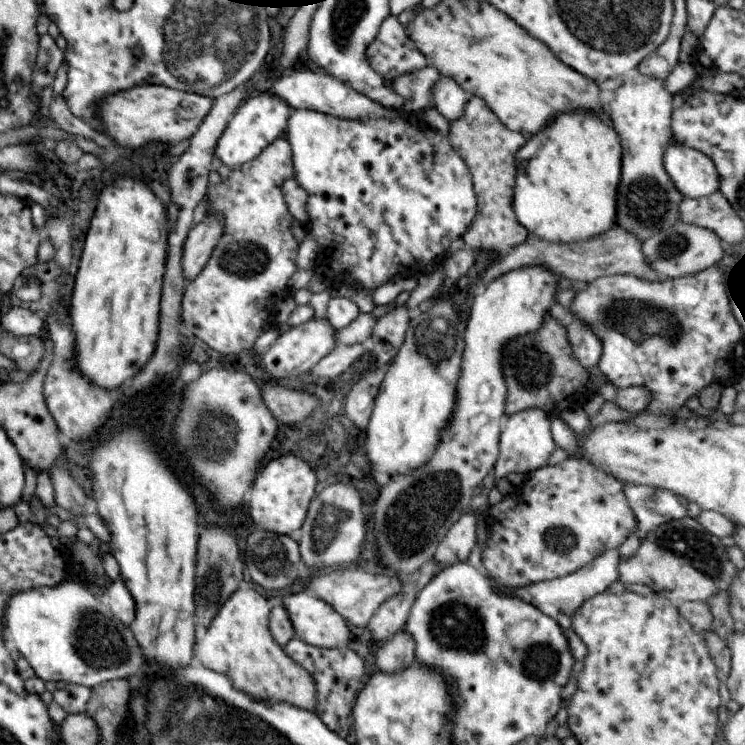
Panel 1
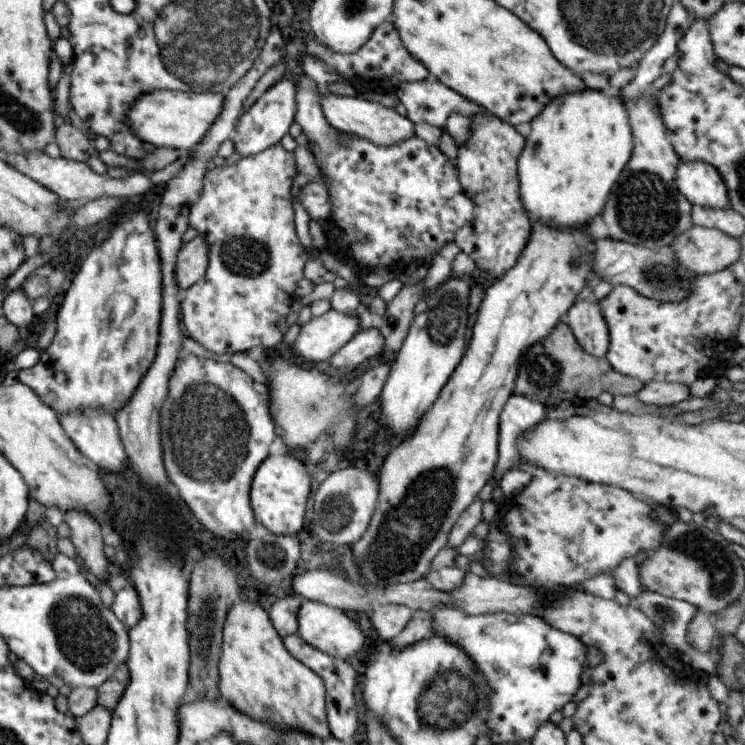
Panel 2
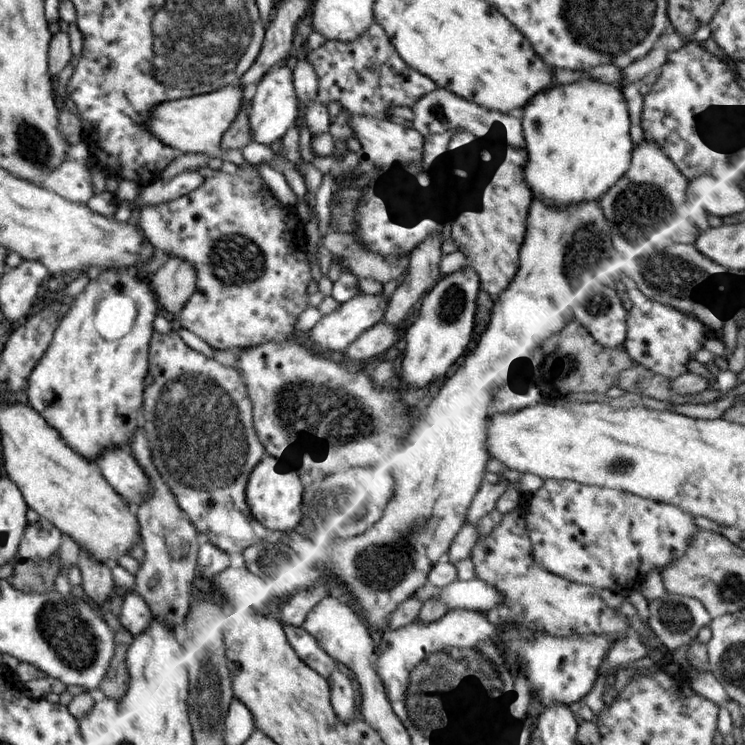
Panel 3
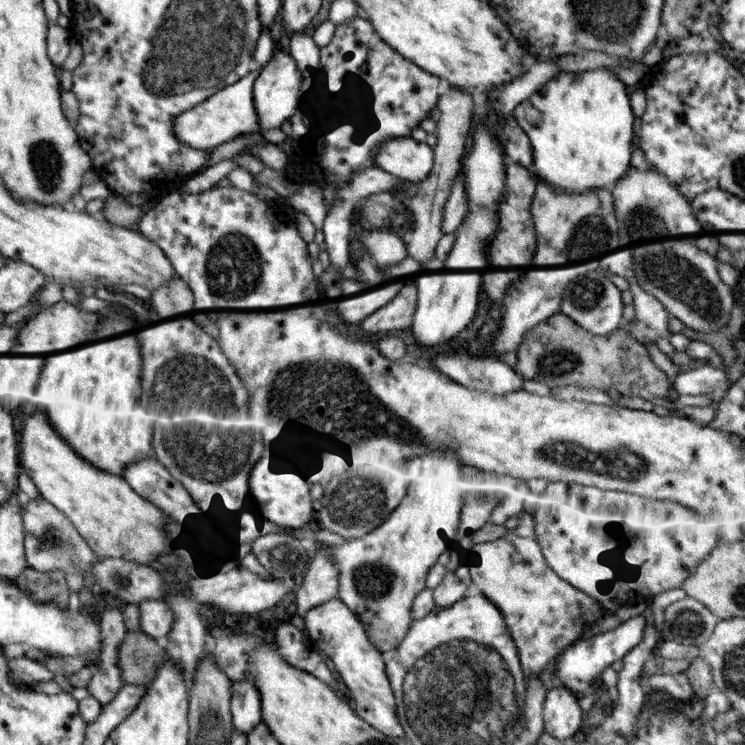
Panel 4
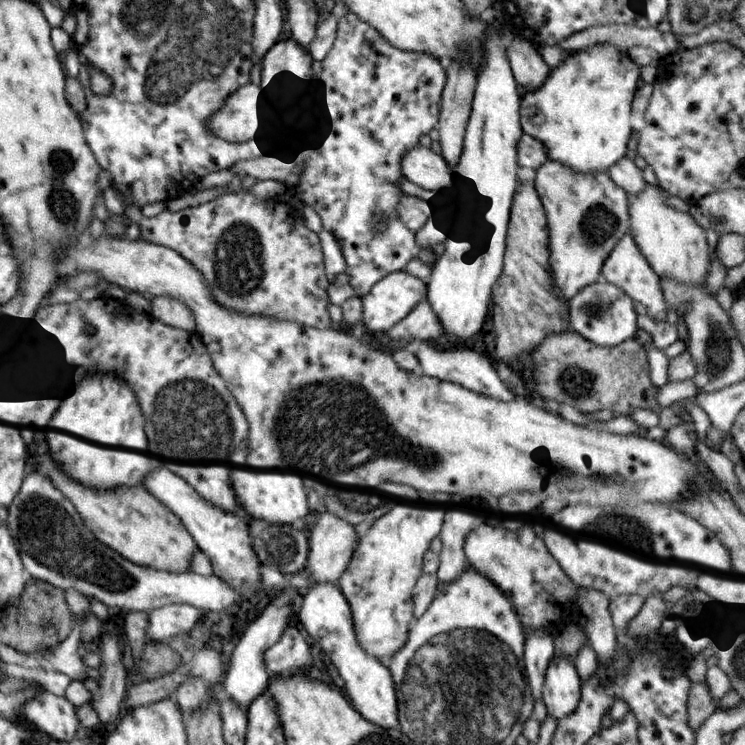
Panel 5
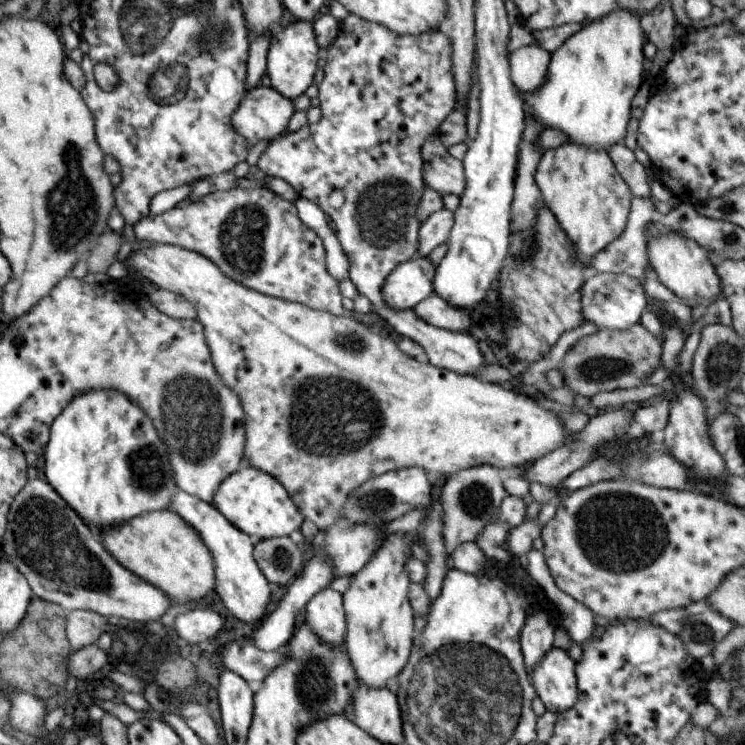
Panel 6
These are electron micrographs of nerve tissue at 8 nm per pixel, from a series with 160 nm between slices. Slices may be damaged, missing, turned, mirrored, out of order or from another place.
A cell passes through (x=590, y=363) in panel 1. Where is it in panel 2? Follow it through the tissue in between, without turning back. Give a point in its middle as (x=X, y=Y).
(x=587, y=321)

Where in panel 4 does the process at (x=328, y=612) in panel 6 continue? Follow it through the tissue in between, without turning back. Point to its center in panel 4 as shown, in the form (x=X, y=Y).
(x=336, y=630)

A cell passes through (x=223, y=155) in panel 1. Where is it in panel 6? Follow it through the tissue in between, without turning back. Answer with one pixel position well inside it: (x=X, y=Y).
(x=294, y=53)

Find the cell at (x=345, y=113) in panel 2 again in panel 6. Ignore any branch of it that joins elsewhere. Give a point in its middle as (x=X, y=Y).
(x=447, y=175)

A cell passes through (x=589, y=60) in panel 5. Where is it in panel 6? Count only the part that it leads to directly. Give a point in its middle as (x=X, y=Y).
(x=589, y=88)

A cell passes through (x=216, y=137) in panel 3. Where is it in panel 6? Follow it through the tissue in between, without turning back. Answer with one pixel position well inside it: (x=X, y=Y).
(x=263, y=114)

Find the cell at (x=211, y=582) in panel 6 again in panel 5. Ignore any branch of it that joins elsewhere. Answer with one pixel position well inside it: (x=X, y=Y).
(x=133, y=522)

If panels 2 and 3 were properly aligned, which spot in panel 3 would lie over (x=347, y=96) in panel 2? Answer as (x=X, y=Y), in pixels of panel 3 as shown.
(x=343, y=99)

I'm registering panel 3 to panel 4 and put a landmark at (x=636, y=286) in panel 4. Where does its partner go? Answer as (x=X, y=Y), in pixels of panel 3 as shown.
(x=647, y=294)

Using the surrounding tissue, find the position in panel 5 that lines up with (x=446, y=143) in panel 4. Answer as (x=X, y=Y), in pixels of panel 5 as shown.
(x=449, y=141)

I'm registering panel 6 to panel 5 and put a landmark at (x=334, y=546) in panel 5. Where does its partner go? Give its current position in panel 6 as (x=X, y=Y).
(x=331, y=558)

